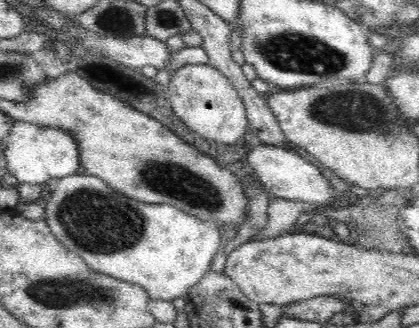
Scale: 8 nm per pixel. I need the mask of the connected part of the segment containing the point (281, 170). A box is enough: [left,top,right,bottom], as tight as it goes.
[247,145,344,207]

